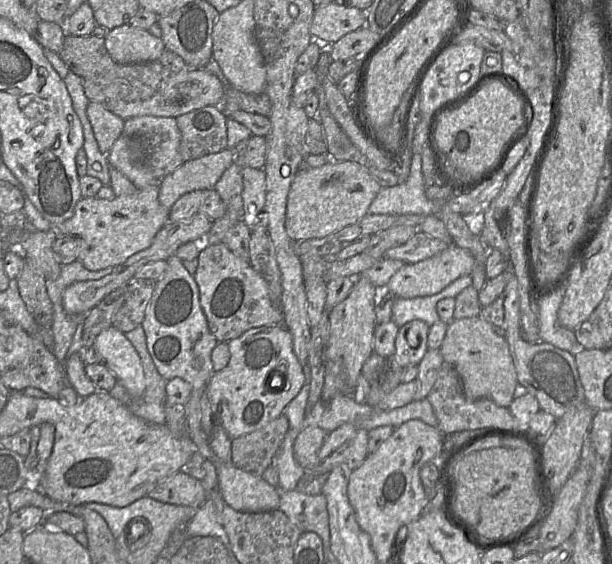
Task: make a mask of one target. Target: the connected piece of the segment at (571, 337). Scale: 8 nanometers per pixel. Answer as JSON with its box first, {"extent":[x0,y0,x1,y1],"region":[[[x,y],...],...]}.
{"extent":[539,286,585,354],"region":[[[562,286],[551,295],[545,296],[539,300],[540,341],[550,343],[557,348],[567,350],[574,354],[585,348],[578,342],[575,331],[566,329],[559,323],[559,309],[565,291],[566,286]]]}

